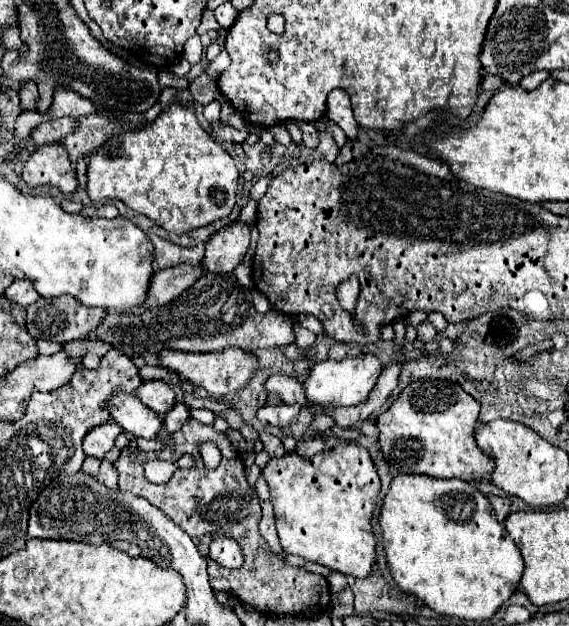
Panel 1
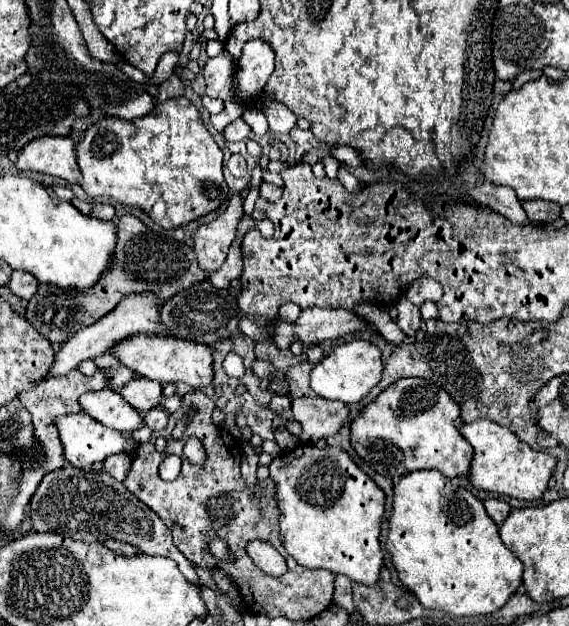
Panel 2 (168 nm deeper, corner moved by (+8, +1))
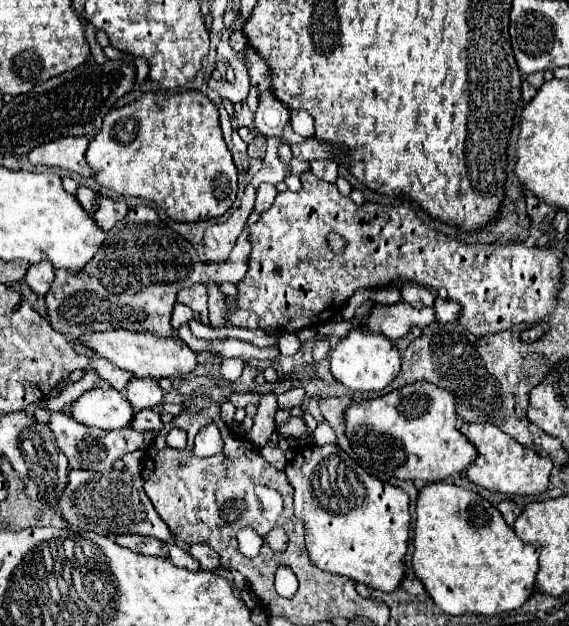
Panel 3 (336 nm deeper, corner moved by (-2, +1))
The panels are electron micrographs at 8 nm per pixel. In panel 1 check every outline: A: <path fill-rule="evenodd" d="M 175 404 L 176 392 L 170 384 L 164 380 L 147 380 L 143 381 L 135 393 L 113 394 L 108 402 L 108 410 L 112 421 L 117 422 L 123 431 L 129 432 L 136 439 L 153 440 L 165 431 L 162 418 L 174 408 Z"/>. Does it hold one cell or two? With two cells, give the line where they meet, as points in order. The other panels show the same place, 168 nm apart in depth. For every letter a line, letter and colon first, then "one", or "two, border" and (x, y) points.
A: two, border (135, 393), (148, 407), (161, 418)

